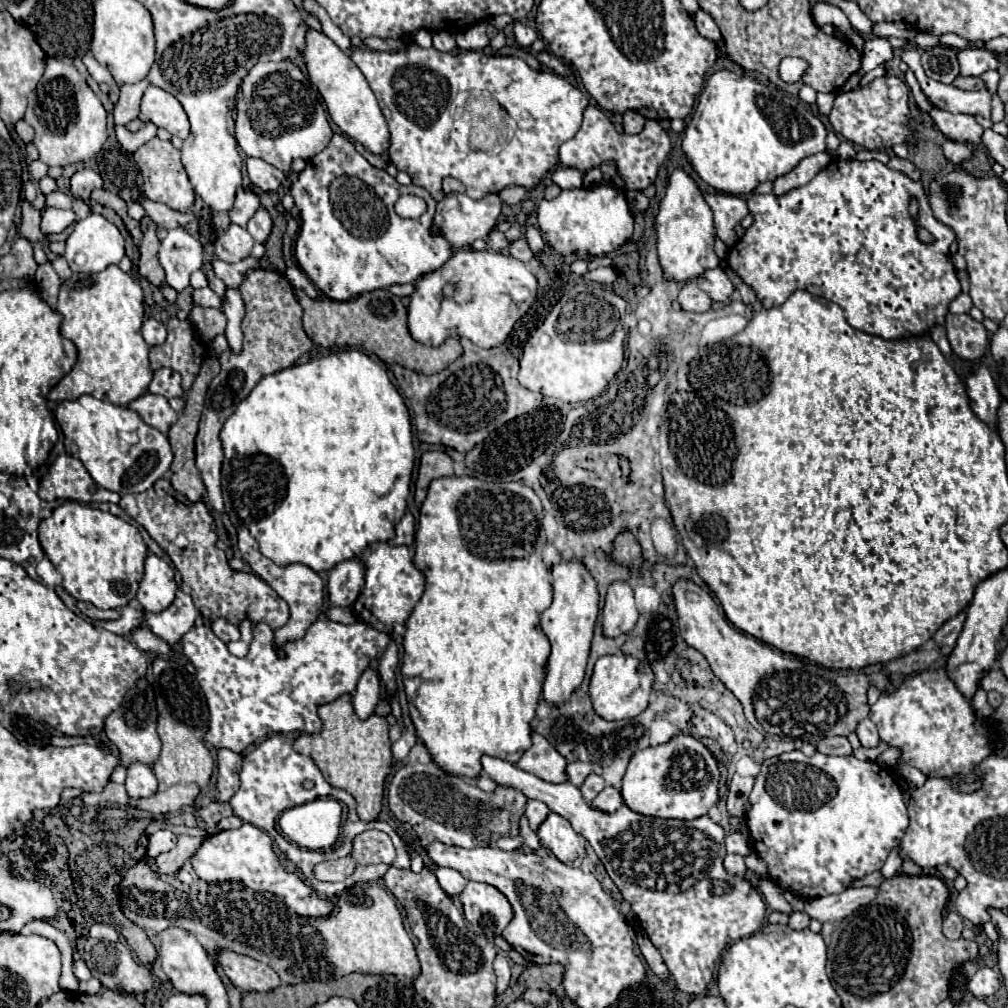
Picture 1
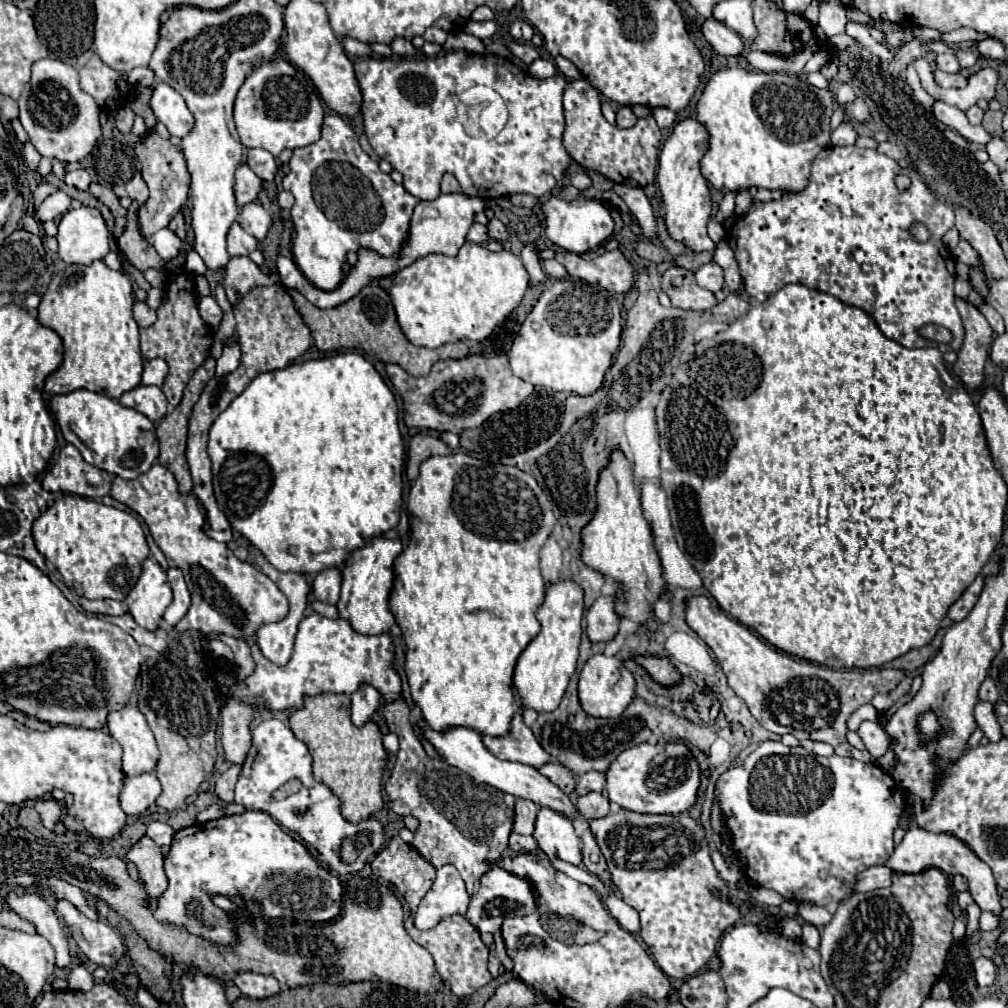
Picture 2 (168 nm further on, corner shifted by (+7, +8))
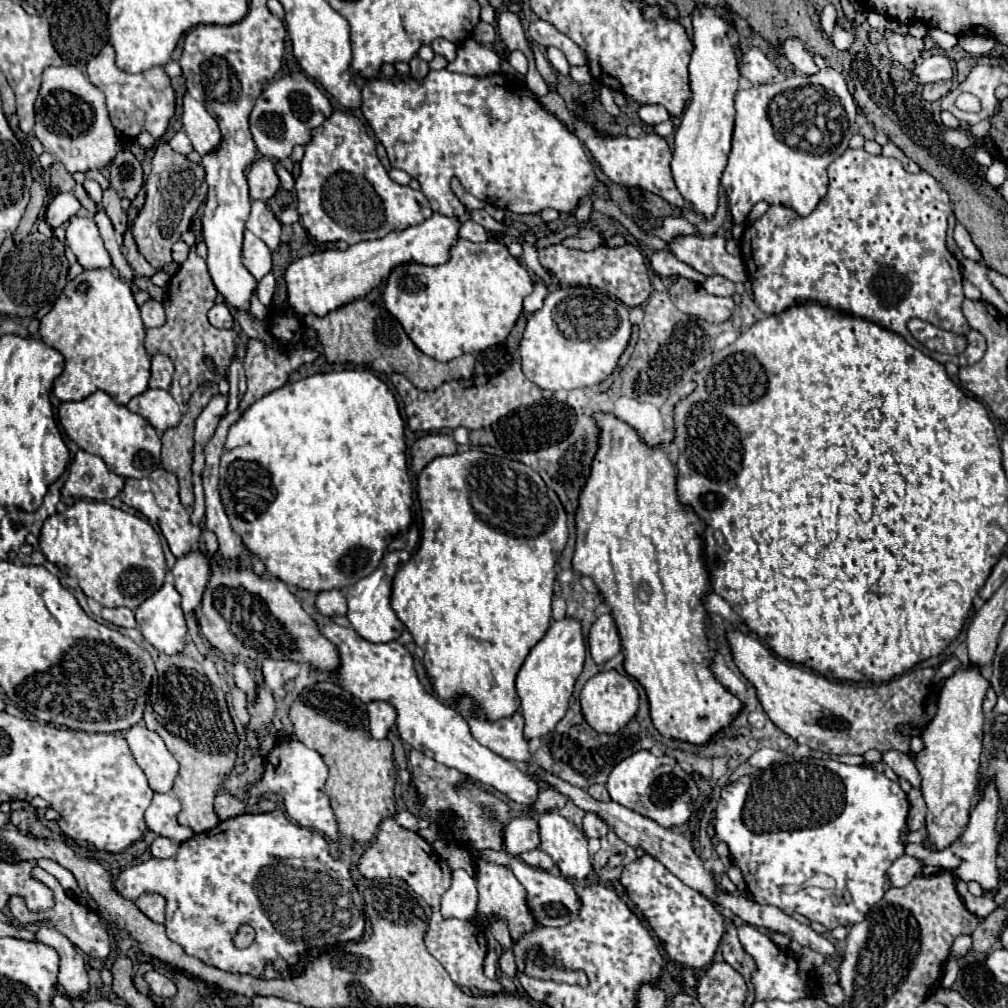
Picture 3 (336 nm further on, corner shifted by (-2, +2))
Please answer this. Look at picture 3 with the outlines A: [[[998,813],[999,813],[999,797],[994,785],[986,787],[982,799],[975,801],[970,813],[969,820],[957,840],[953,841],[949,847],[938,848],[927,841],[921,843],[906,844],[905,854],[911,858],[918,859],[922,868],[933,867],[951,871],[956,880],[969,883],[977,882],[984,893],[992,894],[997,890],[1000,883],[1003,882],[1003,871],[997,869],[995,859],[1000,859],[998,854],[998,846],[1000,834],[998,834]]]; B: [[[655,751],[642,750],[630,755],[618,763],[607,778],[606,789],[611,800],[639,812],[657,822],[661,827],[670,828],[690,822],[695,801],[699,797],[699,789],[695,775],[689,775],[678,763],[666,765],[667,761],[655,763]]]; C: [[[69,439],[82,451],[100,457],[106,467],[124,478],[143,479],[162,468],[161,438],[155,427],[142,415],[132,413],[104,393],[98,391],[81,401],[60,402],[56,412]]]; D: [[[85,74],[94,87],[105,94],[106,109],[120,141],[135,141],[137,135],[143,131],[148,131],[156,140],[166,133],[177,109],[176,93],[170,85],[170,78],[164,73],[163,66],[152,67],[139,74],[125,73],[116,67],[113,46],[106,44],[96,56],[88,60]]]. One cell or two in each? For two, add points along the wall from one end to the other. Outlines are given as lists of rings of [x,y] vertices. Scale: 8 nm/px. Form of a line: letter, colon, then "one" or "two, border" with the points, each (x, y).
A: one
B: one
C: one
D: one

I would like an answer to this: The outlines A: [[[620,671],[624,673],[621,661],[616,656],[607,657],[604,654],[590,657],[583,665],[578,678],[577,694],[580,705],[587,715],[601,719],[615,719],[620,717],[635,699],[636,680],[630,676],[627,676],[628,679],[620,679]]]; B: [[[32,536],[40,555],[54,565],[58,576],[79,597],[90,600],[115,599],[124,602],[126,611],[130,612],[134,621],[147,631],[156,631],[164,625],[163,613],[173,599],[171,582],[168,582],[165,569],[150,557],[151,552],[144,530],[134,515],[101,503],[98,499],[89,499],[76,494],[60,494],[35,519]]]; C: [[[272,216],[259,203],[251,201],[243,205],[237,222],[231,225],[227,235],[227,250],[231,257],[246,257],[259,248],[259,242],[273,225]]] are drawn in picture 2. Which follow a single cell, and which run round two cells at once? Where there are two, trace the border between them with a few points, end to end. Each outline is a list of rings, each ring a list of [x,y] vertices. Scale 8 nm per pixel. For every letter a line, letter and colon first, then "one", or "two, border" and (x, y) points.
A: one
B: two, border (149, 557), (141, 564), (139, 577), (127, 593), (124, 601)
C: two, border (237, 221), (248, 233), (259, 241)

